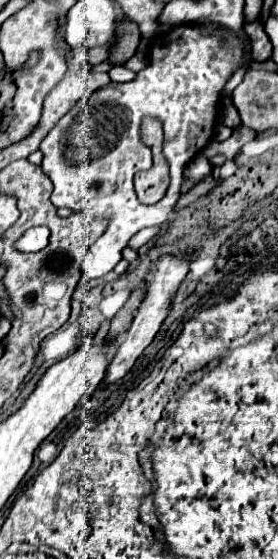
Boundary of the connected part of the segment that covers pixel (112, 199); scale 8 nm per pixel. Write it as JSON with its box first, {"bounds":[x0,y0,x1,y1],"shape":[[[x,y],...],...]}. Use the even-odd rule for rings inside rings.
{"bounds":[39,24,245,278],"shape":[[[183,24],[175,26],[167,34],[159,36],[149,52],[149,66],[137,74],[133,82],[127,84],[109,84],[97,92],[93,92],[89,98],[85,98],[79,104],[75,104],[43,138],[39,150],[43,152],[41,168],[53,182],[53,194],[51,204],[55,208],[71,208],[75,212],[89,210],[91,214],[99,218],[107,218],[109,226],[103,236],[99,236],[91,248],[89,258],[83,262],[83,274],[87,278],[101,278],[103,274],[111,272],[115,264],[121,260],[121,250],[127,246],[129,238],[149,226],[161,226],[169,220],[169,214],[173,212],[177,200],[181,198],[181,182],[183,182],[183,168],[193,160],[195,154],[199,154],[213,138],[215,122],[217,122],[217,102],[219,102],[219,90],[225,86],[225,82],[231,78],[231,74],[241,66],[245,44],[233,34],[229,34],[229,42],[223,44],[219,36],[205,34],[197,26]],[[143,116],[155,116],[163,122],[165,132],[165,144],[163,154],[171,166],[171,186],[165,194],[165,198],[159,204],[145,206],[137,200],[135,188],[133,188],[133,176],[135,172],[148,170],[152,166],[152,152],[147,146],[141,144],[139,138],[139,124]]]}

